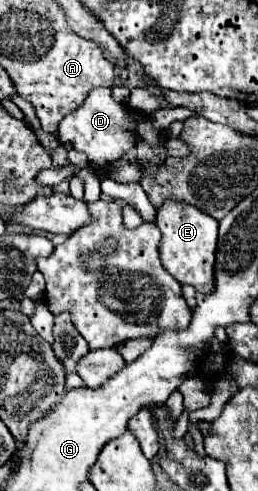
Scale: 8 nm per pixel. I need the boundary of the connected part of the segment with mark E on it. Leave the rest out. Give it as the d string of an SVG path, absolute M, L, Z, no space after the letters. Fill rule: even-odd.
M164 201L164 205L158 209L156 225L162 231L160 261L166 267L166 271L174 275L182 285L192 285L200 293L212 293L218 221L188 203Z

